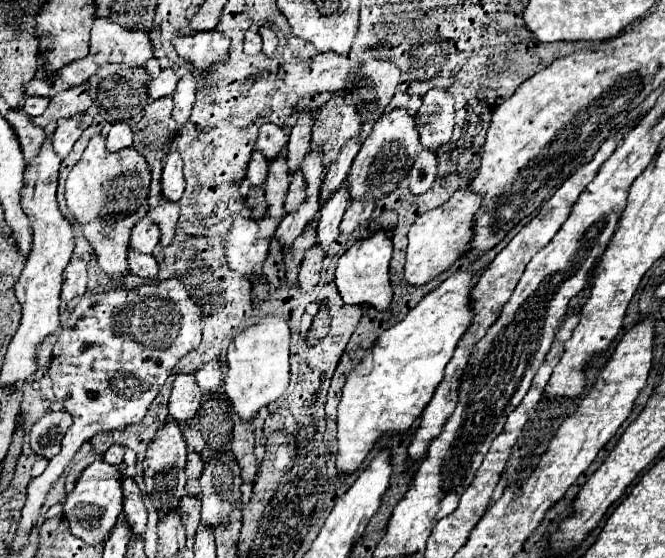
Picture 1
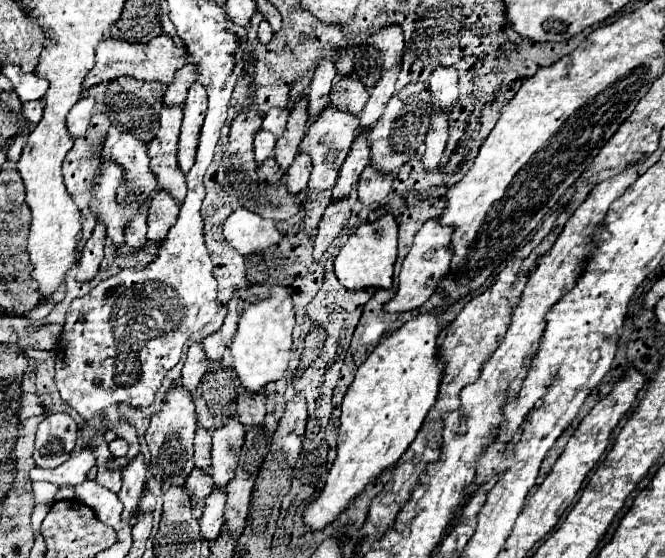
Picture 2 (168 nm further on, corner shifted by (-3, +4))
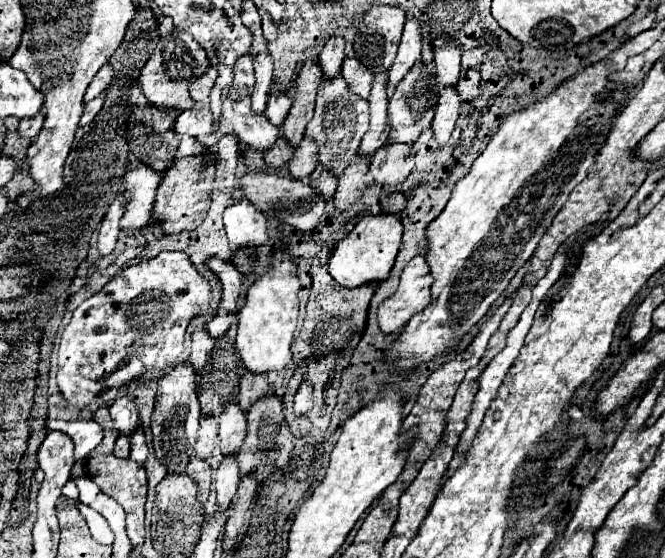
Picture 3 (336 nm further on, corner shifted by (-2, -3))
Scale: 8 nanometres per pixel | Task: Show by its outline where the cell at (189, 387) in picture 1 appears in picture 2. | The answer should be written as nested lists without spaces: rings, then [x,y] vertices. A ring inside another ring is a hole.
[[[192,344],[188,348],[188,354],[186,354],[186,362],[184,362],[184,368],[182,368],[182,384],[180,386],[184,390],[192,392],[200,384],[200,380],[202,380],[202,376],[206,372],[206,366],[208,366],[208,362],[206,362],[202,344]]]

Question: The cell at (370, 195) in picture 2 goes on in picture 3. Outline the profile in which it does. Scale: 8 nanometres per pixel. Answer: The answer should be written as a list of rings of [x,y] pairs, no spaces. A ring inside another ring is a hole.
[[[385,143],[371,161],[371,175],[375,181],[399,185],[415,167],[415,151],[405,143]]]

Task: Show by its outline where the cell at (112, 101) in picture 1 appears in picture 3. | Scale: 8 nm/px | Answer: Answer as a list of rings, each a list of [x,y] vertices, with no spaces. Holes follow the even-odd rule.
[[[147,105],[145,109],[135,109],[129,119],[129,157],[137,157],[157,173],[167,171],[179,147],[179,137],[173,131],[175,119],[177,119],[177,111],[153,109],[151,105]]]

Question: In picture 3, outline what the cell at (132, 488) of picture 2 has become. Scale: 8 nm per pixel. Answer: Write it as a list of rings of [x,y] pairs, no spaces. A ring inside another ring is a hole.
[[[139,421],[137,429],[135,429],[133,435],[131,435],[131,457],[129,457],[129,459],[145,463],[147,451],[149,451],[149,449],[147,449],[147,439],[145,439],[145,431],[143,431],[143,423]]]

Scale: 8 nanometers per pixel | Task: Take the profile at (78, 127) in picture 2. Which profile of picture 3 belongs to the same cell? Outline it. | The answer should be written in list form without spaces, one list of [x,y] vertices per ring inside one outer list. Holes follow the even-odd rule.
[[[97,97],[97,99],[89,101],[89,103],[85,105],[85,113],[83,113],[83,117],[81,117],[81,125],[91,123],[91,121],[95,119],[95,115],[101,111],[101,107],[103,107],[103,97]]]

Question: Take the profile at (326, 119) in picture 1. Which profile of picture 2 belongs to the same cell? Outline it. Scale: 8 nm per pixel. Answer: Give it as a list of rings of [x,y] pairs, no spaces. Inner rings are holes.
[[[344,76],[344,78],[338,78],[330,90],[330,108],[358,116],[364,104],[368,102],[368,96],[370,94],[362,86],[362,82],[354,80],[352,76]]]

